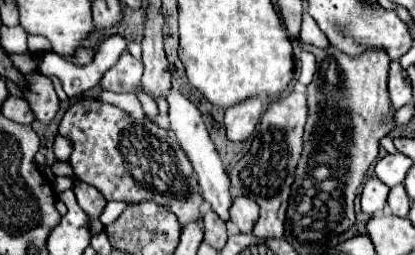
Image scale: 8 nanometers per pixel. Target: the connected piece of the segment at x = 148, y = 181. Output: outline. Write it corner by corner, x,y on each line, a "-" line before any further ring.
78,99
60,123
60,135
74,143
70,165
74,173
88,185
96,187
106,199
138,203
152,199
164,203
176,213
180,225
200,219
202,195
196,183
196,173
170,131
140,121
114,105
100,105
98,99

